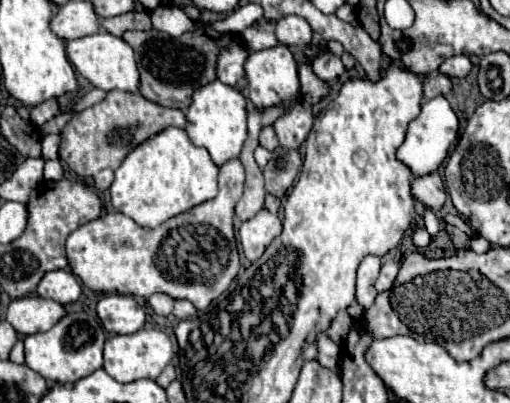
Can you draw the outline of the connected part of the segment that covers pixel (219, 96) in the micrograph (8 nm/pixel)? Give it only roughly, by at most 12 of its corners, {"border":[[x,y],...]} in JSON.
{"border":[[220,81],[194,91],[186,133],[222,167],[246,141],[246,99]]}

